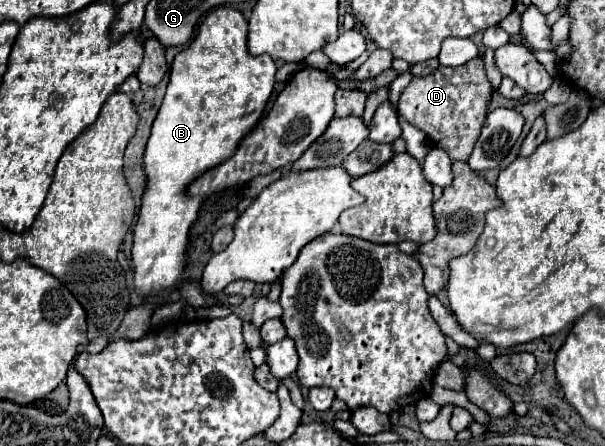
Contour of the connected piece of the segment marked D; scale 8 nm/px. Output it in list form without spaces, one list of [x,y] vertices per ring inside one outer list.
[[[474,58],[464,66],[458,68],[438,66],[432,74],[414,78],[400,94],[398,114],[406,122],[422,130],[434,142],[434,146],[446,150],[452,160],[466,162],[472,154],[474,144],[478,142],[480,128],[488,116],[492,96],[494,86],[486,76],[484,60]]]

